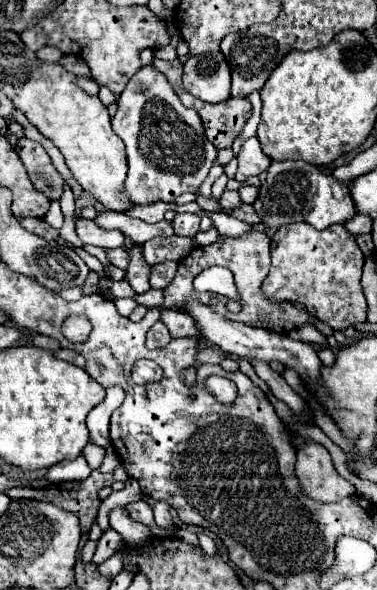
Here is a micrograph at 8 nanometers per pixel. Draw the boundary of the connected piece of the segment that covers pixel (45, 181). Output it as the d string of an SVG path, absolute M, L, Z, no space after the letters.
M20 139L16 145L16 153L26 167L34 189L44 193L50 201L60 201L64 191L64 179L54 169L46 149L36 141Z

